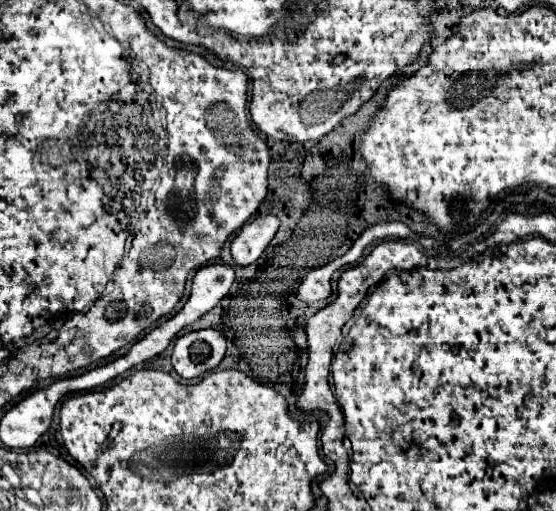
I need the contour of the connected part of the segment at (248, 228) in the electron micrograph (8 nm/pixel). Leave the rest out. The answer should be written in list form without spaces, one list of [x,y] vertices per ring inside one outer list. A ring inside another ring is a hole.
[[[274,214],[258,216],[246,222],[230,244],[234,262],[240,266],[250,266],[252,262],[256,262],[270,244],[270,240],[274,238],[274,234],[278,232],[278,228],[280,228],[280,218]]]

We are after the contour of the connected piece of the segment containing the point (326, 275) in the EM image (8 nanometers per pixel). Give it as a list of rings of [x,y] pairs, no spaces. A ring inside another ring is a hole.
[[[356,240],[354,246],[346,254],[338,256],[336,260],[328,262],[322,268],[310,270],[304,276],[304,280],[300,282],[300,286],[296,288],[296,298],[302,300],[302,302],[324,302],[324,300],[328,300],[330,298],[330,290],[332,290],[330,288],[332,274],[336,270],[340,270],[342,266],[346,266],[348,262],[356,262],[362,256],[366,246],[368,246],[368,240]]]

